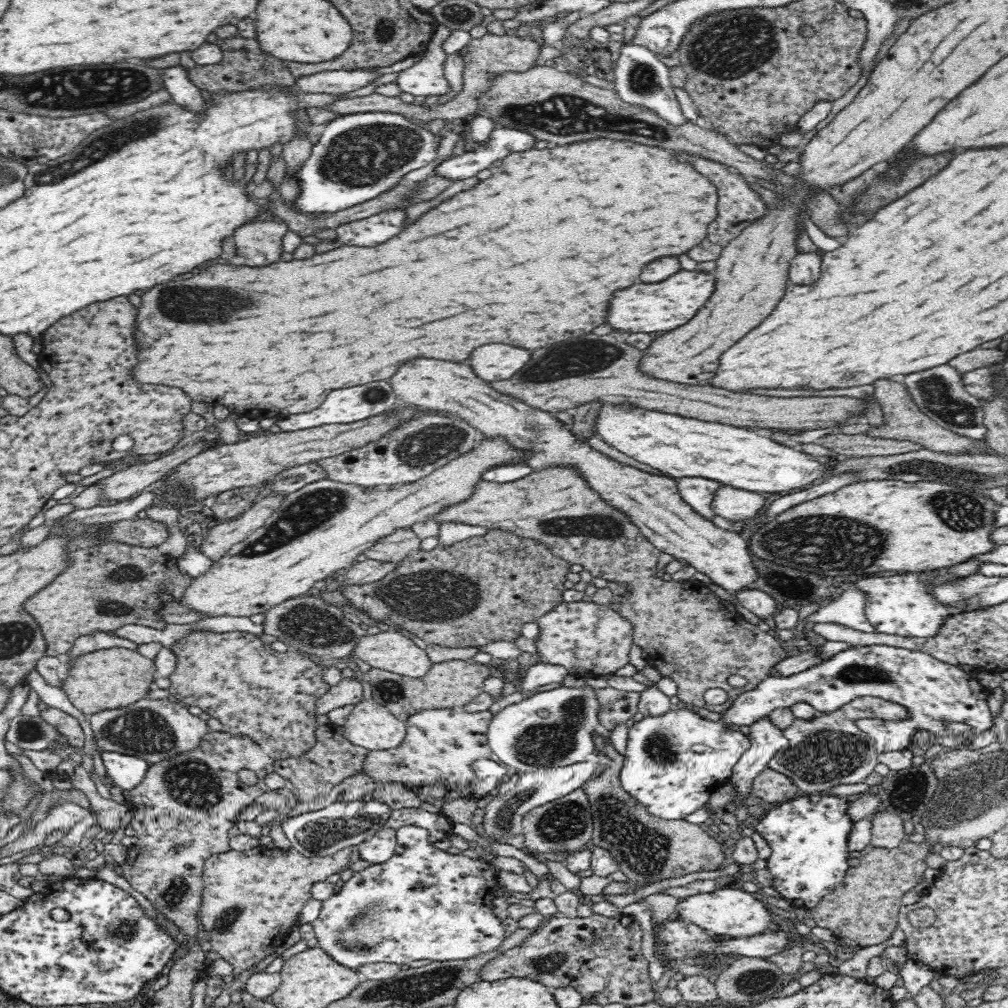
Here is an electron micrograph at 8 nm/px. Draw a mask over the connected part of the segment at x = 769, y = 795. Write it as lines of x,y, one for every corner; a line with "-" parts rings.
769,767
754,779
752,792
768,805
790,801
801,794
790,778

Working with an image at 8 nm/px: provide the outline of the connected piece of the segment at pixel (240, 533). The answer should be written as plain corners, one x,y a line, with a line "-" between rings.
271,494
260,498
247,511
231,520
223,520
211,527
199,545
191,548
210,560
218,561
235,544
246,540
255,530
264,526
265,520
282,504
282,495

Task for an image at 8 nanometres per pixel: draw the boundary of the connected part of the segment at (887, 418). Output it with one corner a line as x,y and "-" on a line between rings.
890,379
876,381
873,385
875,386
873,396
883,410
885,425
879,428
871,427
867,432
868,435
914,442
920,444
924,449
937,453
993,453
984,438
976,440
969,436
962,436
952,430
942,428
938,423
925,415
918,408
905,385

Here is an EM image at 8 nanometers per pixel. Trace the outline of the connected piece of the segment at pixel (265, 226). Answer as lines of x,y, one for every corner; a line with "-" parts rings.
257,219
234,232
236,254
228,260
234,266
268,266
280,260
282,238
288,232
284,222

